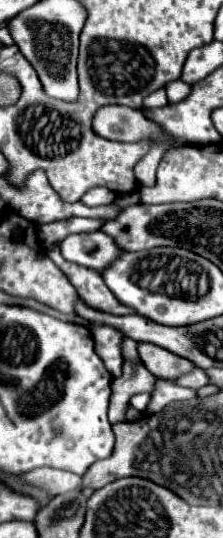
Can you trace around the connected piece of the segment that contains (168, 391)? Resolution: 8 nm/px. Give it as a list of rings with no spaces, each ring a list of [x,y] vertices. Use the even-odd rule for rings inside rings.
[[[159,380],[155,392],[151,394],[151,414],[161,412],[163,406],[167,406],[173,400],[189,400],[189,398],[195,398],[195,390],[181,388],[175,382]]]

